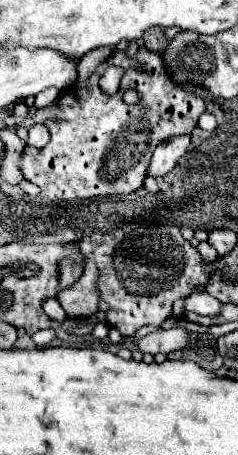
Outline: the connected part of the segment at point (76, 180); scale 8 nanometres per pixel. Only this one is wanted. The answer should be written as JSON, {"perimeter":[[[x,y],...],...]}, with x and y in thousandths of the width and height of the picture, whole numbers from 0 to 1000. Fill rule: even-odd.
{"perimeter":[[[584,103],[567,121],[492,112],[416,143],[357,182],[307,182],[239,222],[155,240],[71,279],[71,297],[97,310],[113,305],[130,275],[155,270],[189,275],[214,292],[214,305],[181,327],[105,323],[88,358],[97,389],[147,402],[172,415],[172,429],[214,442],[256,433],[399,433],[399,424],[466,424],[466,411],[601,411],[643,323],[710,301],[803,292],[828,279],[845,248],[861,248],[861,222],[718,174],[668,116],[634,116],[609,103]],[[458,143],[534,152],[483,209],[450,209],[416,191],[416,169]],[[584,143],[618,152],[618,160],[576,160],[567,152]],[[525,196],[567,196],[592,209],[592,222],[576,231],[534,231],[517,222]],[[576,301],[609,301],[601,323],[576,323]]]}

